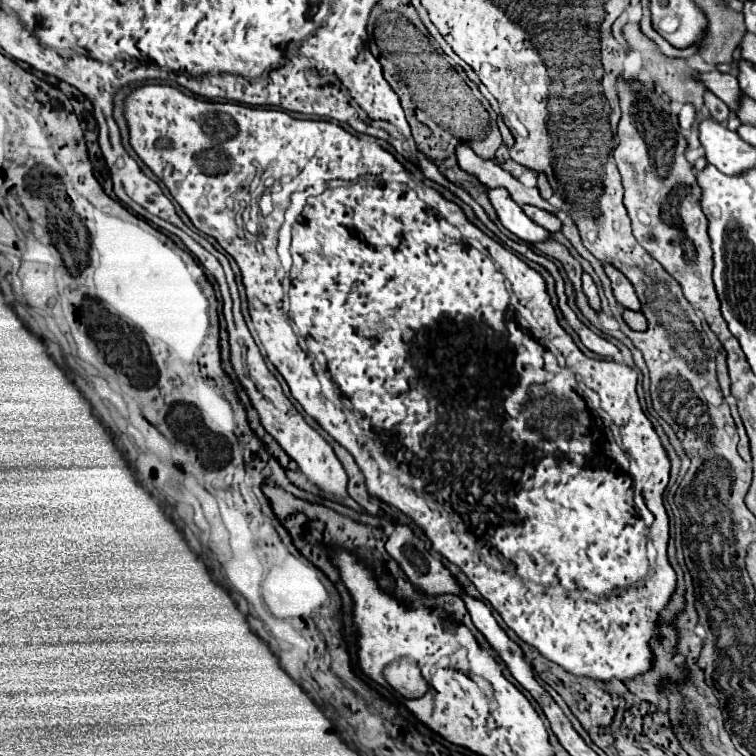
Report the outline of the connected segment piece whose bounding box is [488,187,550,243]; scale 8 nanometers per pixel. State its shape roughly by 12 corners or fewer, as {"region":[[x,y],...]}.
{"region":[[488,189],[500,223],[528,243],[546,241],[506,189]]}

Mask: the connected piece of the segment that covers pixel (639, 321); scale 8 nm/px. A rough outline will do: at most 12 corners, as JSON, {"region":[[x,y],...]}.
{"region":[[624,309],[626,325],[632,331],[644,331],[648,325],[640,311]]}

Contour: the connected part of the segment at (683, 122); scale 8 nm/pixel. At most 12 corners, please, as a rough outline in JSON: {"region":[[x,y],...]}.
{"region":[[682,105],[678,113],[680,129],[688,131],[696,119],[692,105]]}

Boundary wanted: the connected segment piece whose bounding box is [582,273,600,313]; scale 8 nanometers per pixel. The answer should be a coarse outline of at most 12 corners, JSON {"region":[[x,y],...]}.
{"region":[[582,275],[582,291],[590,307],[600,313],[600,297],[590,275]]}

